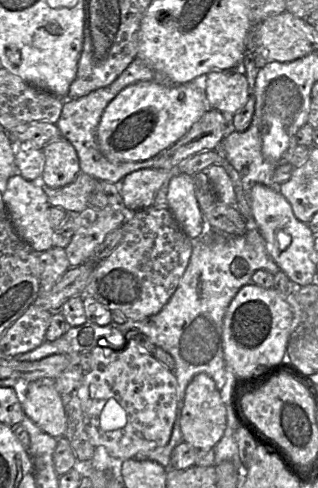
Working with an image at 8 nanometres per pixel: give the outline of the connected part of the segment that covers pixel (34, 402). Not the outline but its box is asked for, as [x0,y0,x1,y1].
[21,380,67,439]

